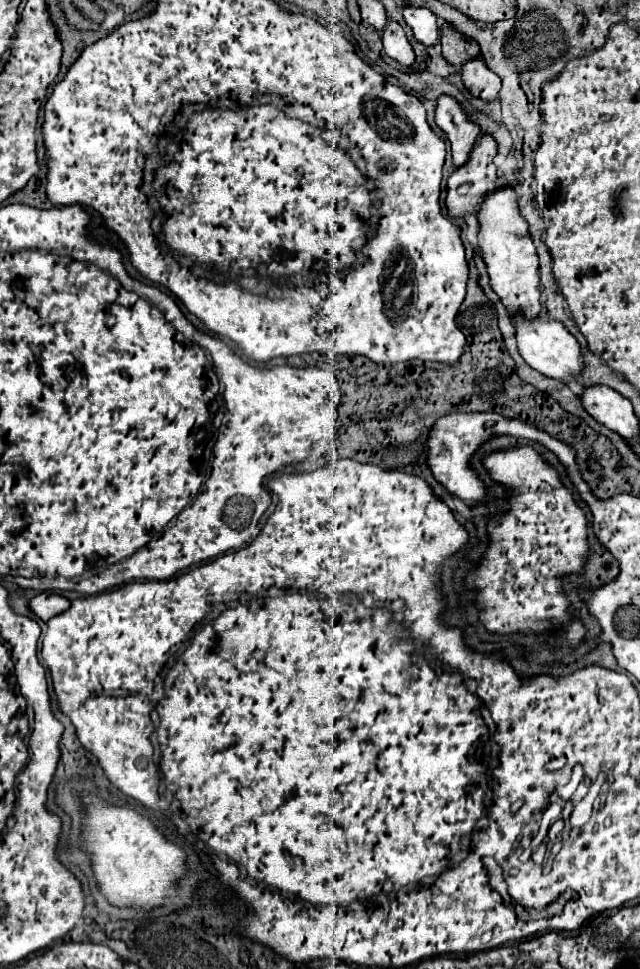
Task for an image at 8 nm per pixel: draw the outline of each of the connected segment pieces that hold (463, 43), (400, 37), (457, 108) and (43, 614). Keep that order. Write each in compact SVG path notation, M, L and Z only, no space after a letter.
M450 26L442 28L440 46L442 46L442 56L446 58L448 64L452 64L456 68L456 72L462 72L462 66L466 62L482 56L480 54L480 46L474 40L452 32Z
M390 20L388 30L384 30L384 34L382 34L382 42L384 42L384 52L392 60L402 64L404 68L412 68L416 56L414 56L414 50L410 46L408 38L404 36L402 26L398 26L394 20Z
M440 96L438 98L436 124L452 144L454 168L464 166L466 160L470 158L470 152L472 152L474 144L478 142L480 128L466 118L462 106L450 96Z
M42 592L42 594L34 596L32 602L30 602L30 610L44 622L48 622L56 614L62 614L68 608L70 608L70 602L64 596L60 596L60 594L50 594L48 596L48 592Z

